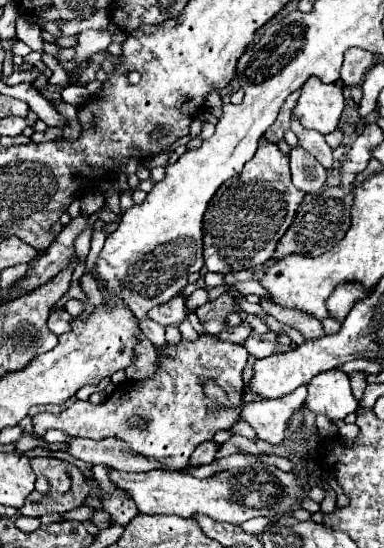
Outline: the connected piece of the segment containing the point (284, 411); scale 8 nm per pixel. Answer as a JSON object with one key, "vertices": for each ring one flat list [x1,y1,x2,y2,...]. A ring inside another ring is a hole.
{"vertices":[[300,385,296,391,282,399,260,399,240,405,240,419,246,421,260,439,280,445,286,437,286,421,290,415,304,405,306,385]]}

